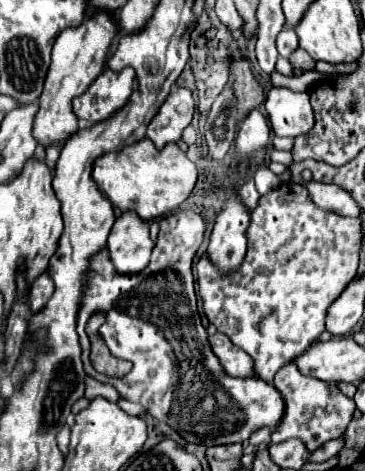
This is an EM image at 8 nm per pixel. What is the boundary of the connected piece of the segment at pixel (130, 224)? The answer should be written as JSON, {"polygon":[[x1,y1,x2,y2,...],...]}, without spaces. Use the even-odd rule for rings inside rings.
{"polygon":[[123,212,113,224,107,246,117,272,141,272,153,250,149,224,135,212]]}

